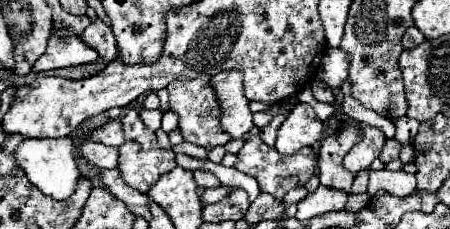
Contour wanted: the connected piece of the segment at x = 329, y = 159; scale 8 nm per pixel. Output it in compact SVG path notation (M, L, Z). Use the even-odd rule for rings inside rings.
M350 124L322 140L322 148L318 152L318 170L320 170L322 186L350 192L354 176L342 166L342 158L360 140L362 140L362 132Z

